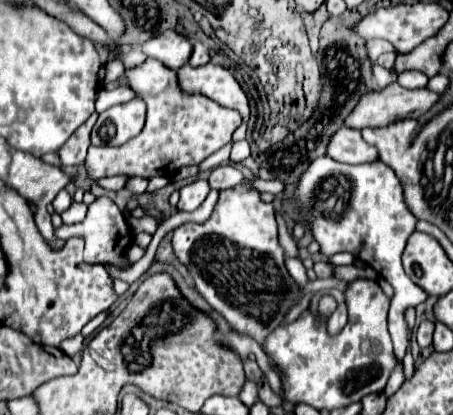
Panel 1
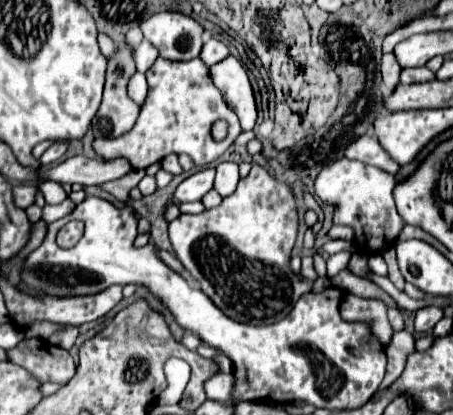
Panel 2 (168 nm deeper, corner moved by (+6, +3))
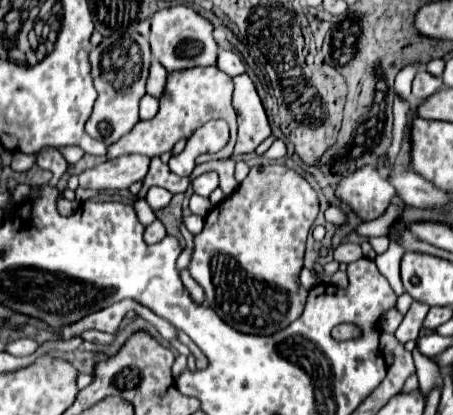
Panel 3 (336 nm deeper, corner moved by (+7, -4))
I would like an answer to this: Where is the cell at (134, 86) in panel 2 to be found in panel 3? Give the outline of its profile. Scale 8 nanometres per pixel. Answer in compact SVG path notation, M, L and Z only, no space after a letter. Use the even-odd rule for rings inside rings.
M145 94L141 100L141 120L151 120L157 114L157 108L159 108L159 100Z

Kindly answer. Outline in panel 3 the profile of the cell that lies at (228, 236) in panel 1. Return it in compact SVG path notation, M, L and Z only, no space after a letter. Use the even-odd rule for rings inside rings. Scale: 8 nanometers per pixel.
M269 164L253 166L249 176L239 184L237 192L227 196L207 214L203 232L195 236L195 252L189 272L201 284L207 304L223 322L243 334L271 336L301 316L307 290L301 284L297 288L297 278L303 270L305 242L317 212L319 198L311 184L293 168L283 164Z

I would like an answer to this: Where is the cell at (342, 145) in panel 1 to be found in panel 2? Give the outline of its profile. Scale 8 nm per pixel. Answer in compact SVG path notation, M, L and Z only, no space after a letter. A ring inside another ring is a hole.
M360 135L354 141L350 141L344 147L344 157L352 159L352 161L362 161L362 163L376 165L376 167L380 167L388 173L398 171L398 163L392 161L388 157L388 153L380 147L380 143L374 137L368 137L368 135Z

